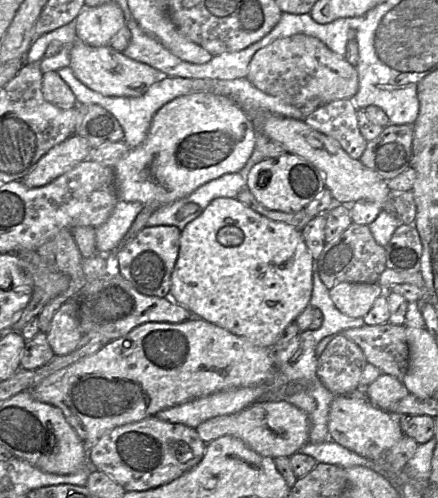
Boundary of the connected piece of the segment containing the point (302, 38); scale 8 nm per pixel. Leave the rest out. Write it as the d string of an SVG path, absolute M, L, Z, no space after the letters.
M304 34L280 38L259 49L249 63L246 78L260 91L295 107L301 107L309 100L319 100L321 105L340 99L352 99L358 91L356 67L349 64L343 56L331 51L319 39Z

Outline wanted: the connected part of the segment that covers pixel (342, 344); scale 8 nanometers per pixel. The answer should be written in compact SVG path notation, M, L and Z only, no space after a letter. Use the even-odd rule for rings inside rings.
M335 335L317 359L316 374L321 383L335 396L359 394L362 391L359 381L366 365L365 355L357 344L343 335Z

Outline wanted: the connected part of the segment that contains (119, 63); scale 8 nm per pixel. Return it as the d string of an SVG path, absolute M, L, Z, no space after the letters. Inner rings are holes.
M76 41L70 53L68 66L74 76L86 87L108 97L139 97L163 76L153 67L126 57L109 45L92 47Z

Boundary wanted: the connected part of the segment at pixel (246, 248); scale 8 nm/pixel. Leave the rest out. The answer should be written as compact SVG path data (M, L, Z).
M217 198L212 200L205 210L181 231L179 254L171 275L170 299L184 306L194 317L221 327L232 334L245 338L256 346L273 348L285 328L310 305L313 290L313 258L308 250L301 231L291 225L272 221L251 210L236 198Z

